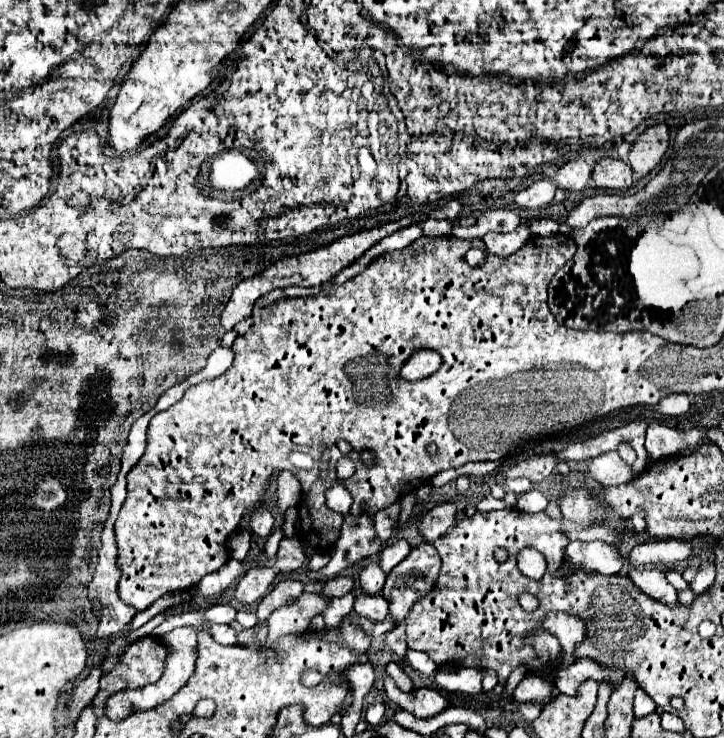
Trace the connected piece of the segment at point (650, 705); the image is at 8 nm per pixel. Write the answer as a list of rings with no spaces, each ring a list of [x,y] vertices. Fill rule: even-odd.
[[[637,688],[637,692],[635,692],[635,714],[643,716],[643,714],[651,714],[655,710],[657,710],[655,702],[641,688]]]

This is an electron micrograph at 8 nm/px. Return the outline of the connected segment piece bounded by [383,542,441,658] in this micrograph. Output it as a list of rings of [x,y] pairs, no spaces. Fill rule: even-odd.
[[[425,542],[425,544],[415,546],[407,554],[407,558],[401,560],[387,574],[387,580],[385,580],[385,586],[383,586],[383,598],[389,602],[389,614],[395,622],[395,628],[387,632],[385,642],[399,658],[405,658],[405,650],[407,650],[407,644],[405,644],[405,616],[409,614],[409,610],[413,608],[413,604],[417,600],[421,600],[425,594],[429,594],[429,590],[433,590],[433,586],[437,584],[437,578],[439,578],[439,568],[441,568],[441,560],[439,560],[439,554],[437,554],[435,546],[431,542]]]

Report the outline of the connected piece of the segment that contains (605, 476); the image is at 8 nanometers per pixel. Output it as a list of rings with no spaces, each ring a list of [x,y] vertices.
[[[607,452],[589,460],[583,466],[583,472],[591,474],[601,486],[619,486],[633,478],[633,468],[617,452]]]

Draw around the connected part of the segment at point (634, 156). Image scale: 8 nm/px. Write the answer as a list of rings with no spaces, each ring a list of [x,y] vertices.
[[[655,124],[647,128],[633,144],[629,152],[629,164],[635,174],[645,176],[663,158],[669,146],[669,128],[665,124]]]

